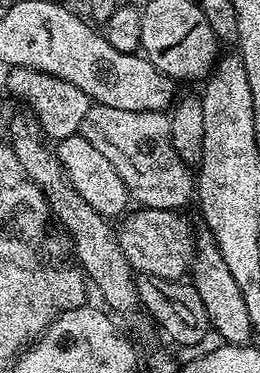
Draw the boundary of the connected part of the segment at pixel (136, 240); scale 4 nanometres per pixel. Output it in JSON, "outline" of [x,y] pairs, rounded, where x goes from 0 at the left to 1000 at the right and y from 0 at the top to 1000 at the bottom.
{"outline":[[[542,555],[523,566],[538,568],[481,576],[477,603],[454,611],[469,681],[500,702],[512,729],[642,751],[708,751],[746,705],[746,611],[692,582],[688,566],[654,558]]]}

